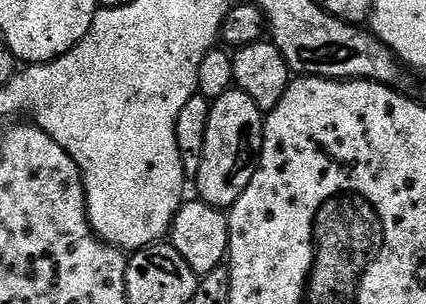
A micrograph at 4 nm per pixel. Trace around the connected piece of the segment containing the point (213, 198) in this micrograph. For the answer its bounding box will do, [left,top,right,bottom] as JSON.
[196,86,263,208]

